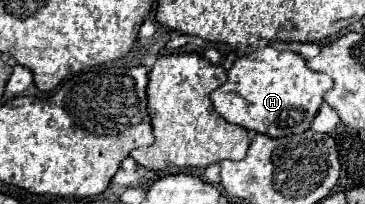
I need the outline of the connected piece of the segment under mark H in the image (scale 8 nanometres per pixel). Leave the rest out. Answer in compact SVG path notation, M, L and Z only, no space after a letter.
M264 47L256 49L248 57L238 57L228 71L228 81L218 87L210 99L214 109L228 123L242 125L248 131L252 129L256 133L268 133L270 137L286 137L310 129L310 123L332 85L334 81L324 73L312 71L300 53Z

